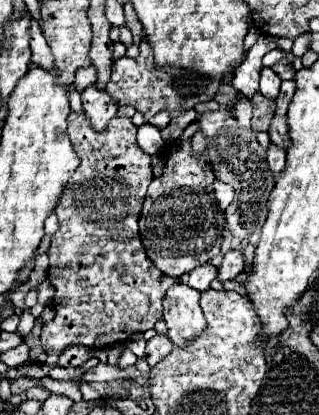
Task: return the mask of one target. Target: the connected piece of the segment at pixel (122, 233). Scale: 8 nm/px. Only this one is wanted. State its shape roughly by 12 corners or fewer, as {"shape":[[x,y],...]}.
{"shape":[[68,116],[46,354],[162,318],[146,256],[154,174],[130,118]]}

